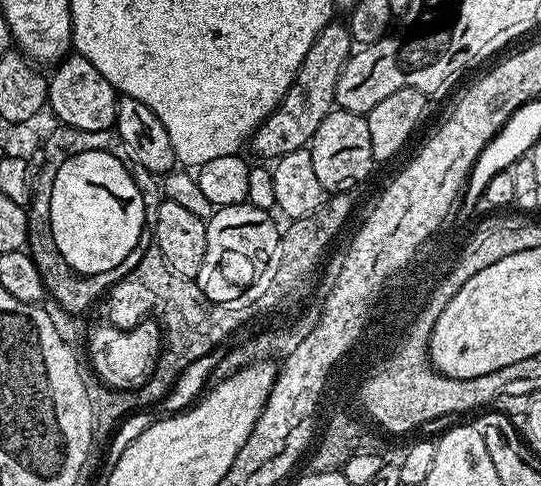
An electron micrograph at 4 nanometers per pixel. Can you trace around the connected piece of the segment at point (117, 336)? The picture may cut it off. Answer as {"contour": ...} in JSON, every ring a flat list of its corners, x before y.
{"contour":[[152,318,136,326,122,330,114,326,102,326,90,338,90,362,97,376,113,390,135,390,145,386,153,377,162,351,161,326]]}

